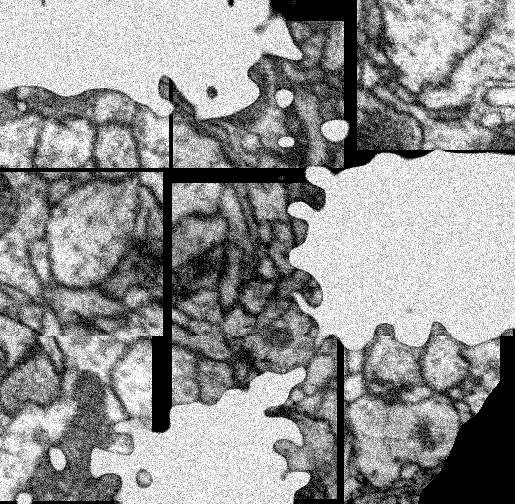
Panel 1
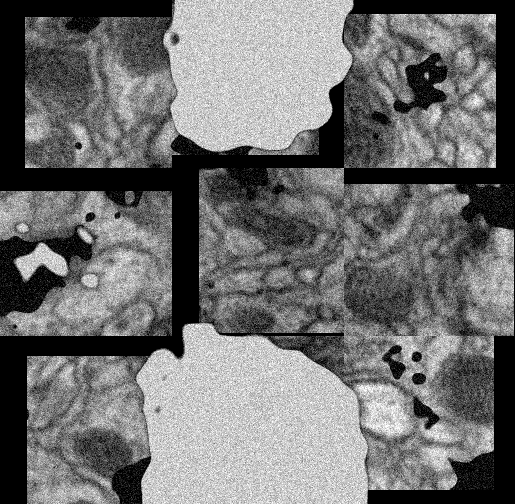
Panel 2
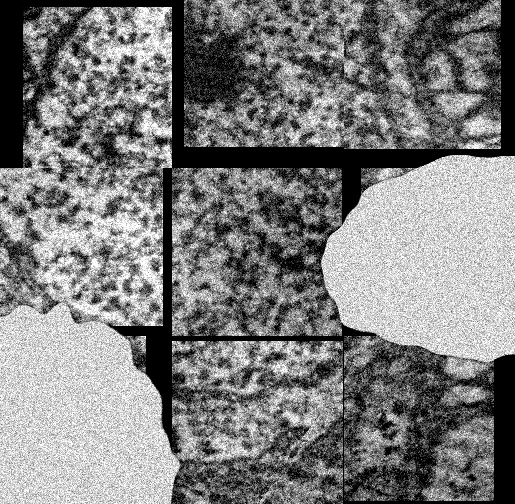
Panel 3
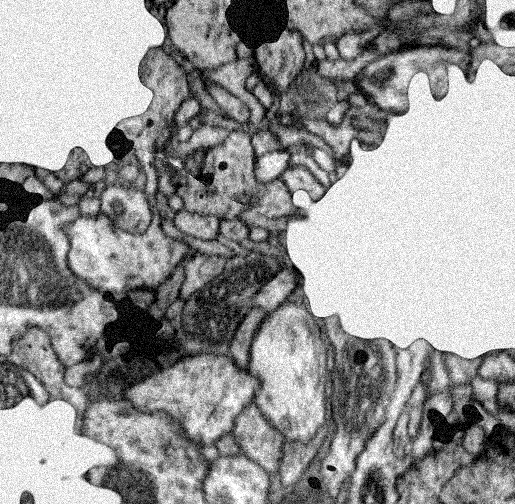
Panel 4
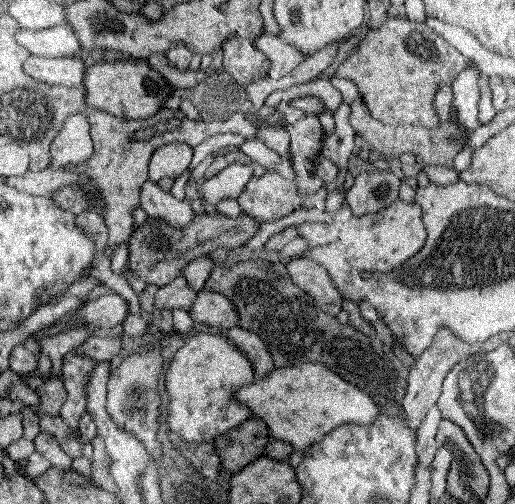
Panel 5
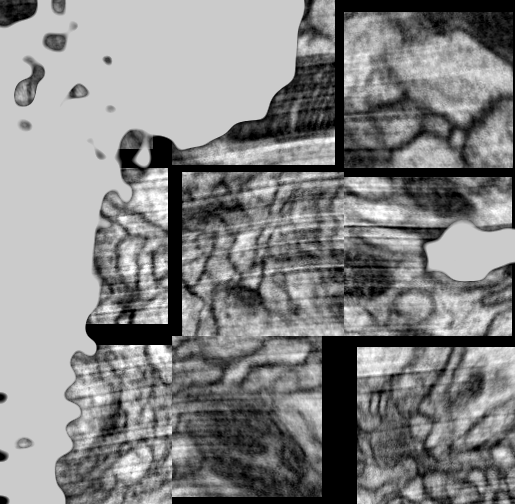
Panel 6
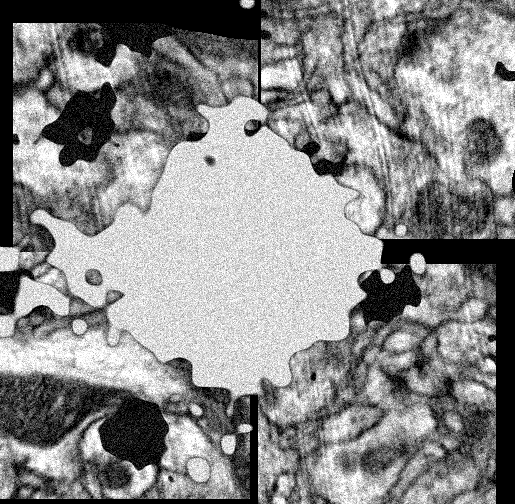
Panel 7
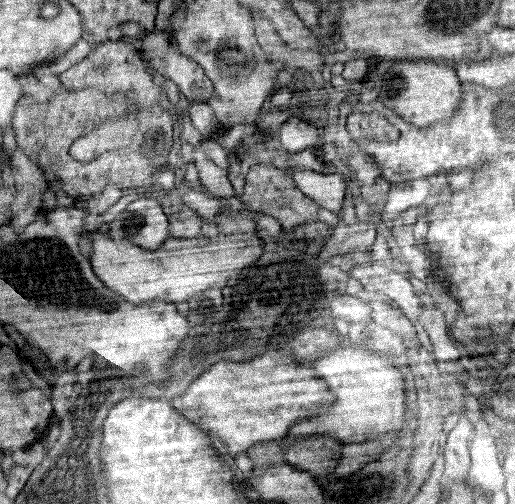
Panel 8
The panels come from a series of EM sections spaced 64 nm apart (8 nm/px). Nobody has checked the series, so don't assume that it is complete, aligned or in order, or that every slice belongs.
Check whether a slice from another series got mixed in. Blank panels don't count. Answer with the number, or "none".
3

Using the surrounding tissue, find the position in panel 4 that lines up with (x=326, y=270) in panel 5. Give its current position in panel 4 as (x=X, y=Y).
(x=189, y=262)

